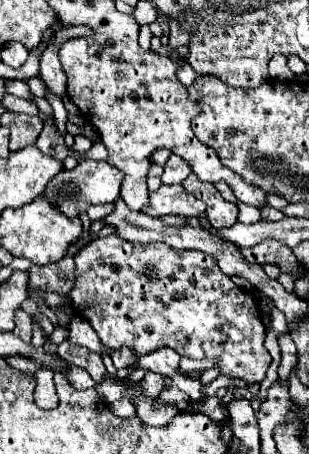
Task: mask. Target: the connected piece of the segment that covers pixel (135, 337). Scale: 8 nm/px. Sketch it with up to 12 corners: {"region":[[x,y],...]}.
{"region":[[111,234],[75,256],[77,314],[105,346],[271,356],[255,296],[213,256]]}

